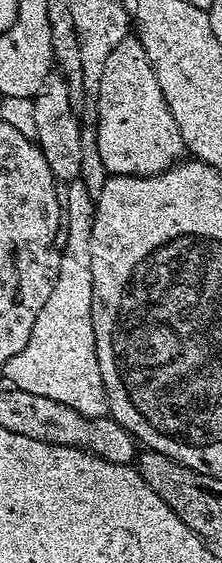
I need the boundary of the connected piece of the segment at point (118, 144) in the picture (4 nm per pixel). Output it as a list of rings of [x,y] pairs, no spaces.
[[[127,35],[108,55],[104,63],[104,75],[100,75],[100,87],[96,98],[98,104],[98,157],[107,170],[115,177],[154,177],[173,169],[183,160],[187,152],[182,142],[172,111],[160,91],[160,83],[148,63],[148,55],[139,43],[137,36]]]

